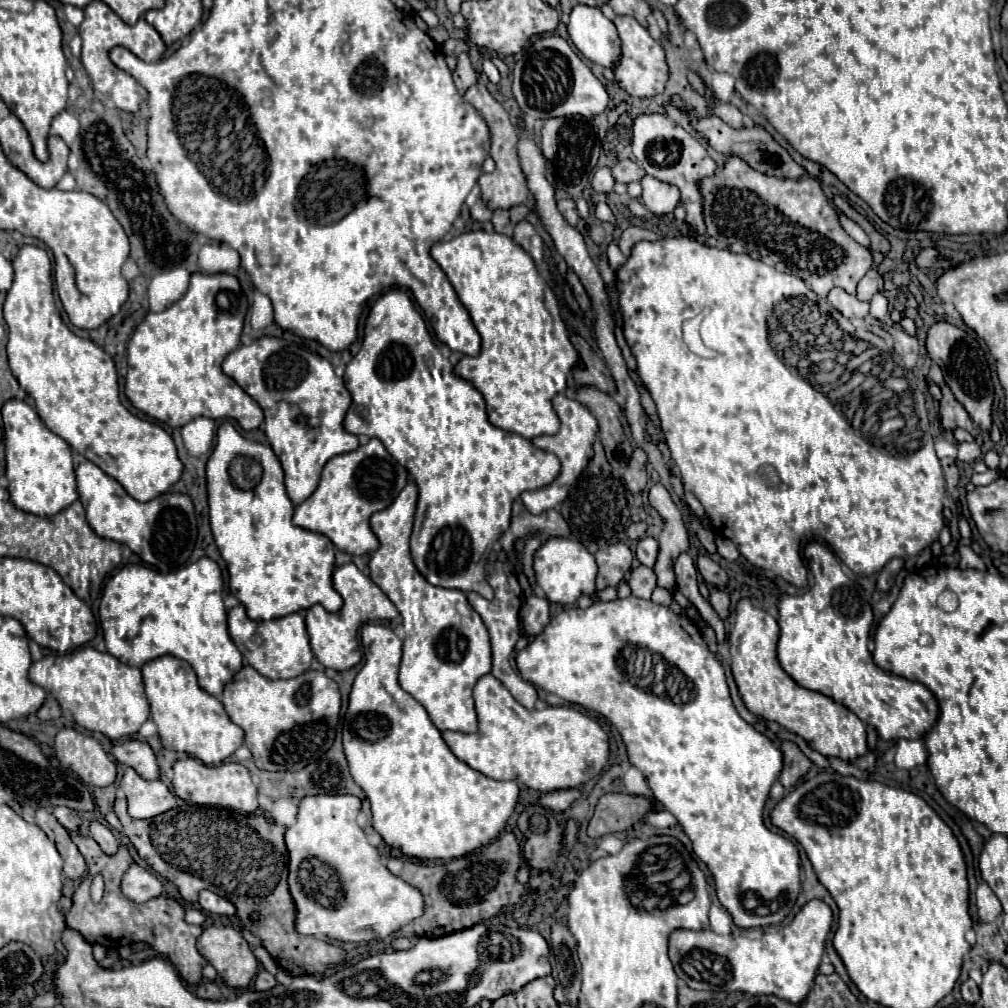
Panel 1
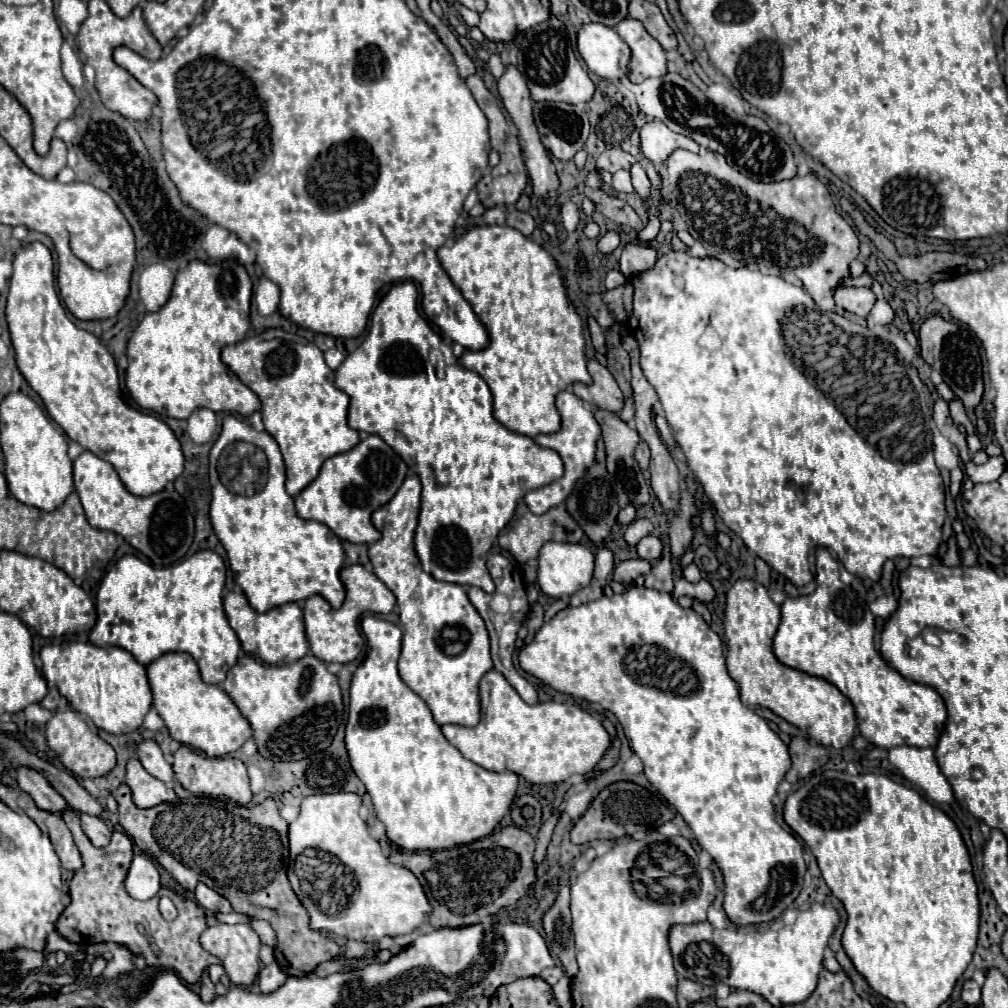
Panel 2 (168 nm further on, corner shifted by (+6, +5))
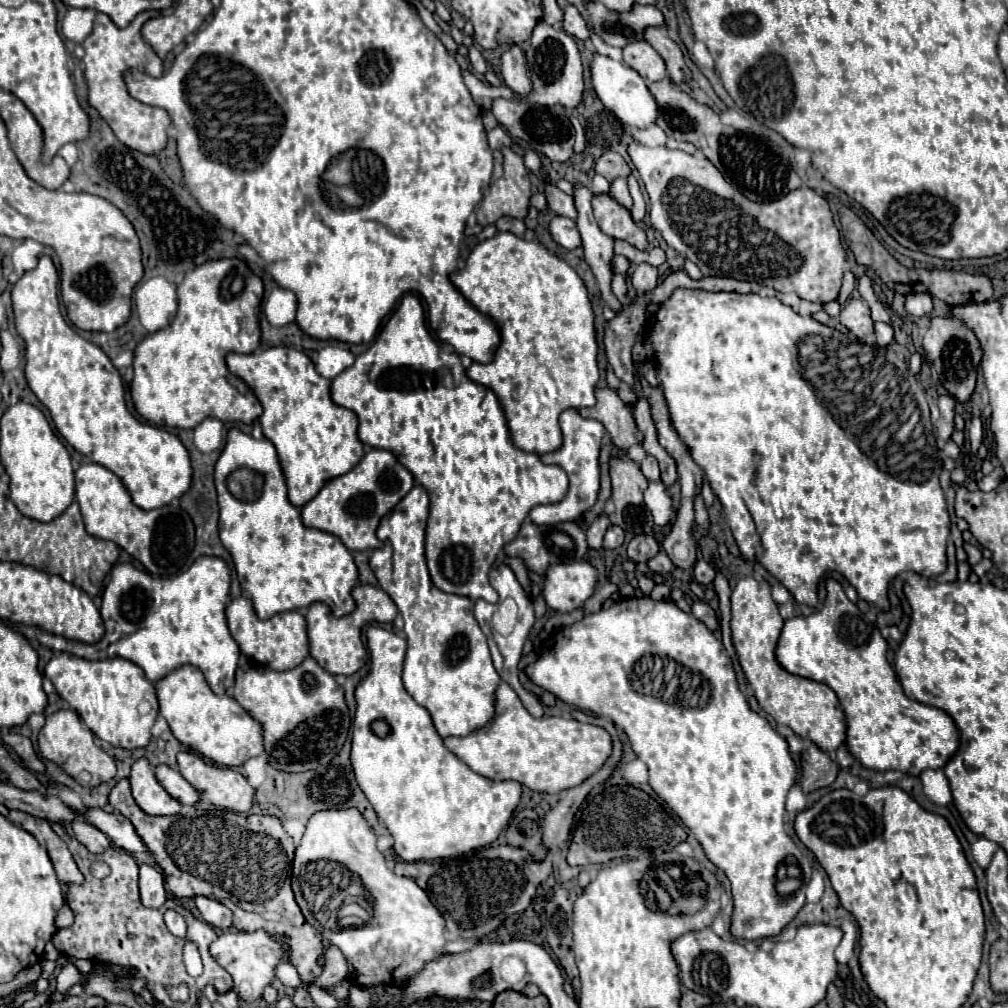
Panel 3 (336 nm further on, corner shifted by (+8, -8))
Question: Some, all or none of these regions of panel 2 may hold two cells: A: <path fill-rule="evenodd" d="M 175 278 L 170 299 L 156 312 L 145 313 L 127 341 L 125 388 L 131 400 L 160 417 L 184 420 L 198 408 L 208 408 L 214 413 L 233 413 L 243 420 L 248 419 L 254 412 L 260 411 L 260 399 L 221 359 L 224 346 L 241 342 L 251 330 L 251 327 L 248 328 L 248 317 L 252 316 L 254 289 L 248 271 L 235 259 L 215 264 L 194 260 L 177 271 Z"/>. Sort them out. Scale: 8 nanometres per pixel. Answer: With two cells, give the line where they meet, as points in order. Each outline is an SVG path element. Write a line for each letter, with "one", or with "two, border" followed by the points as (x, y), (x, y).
A: one

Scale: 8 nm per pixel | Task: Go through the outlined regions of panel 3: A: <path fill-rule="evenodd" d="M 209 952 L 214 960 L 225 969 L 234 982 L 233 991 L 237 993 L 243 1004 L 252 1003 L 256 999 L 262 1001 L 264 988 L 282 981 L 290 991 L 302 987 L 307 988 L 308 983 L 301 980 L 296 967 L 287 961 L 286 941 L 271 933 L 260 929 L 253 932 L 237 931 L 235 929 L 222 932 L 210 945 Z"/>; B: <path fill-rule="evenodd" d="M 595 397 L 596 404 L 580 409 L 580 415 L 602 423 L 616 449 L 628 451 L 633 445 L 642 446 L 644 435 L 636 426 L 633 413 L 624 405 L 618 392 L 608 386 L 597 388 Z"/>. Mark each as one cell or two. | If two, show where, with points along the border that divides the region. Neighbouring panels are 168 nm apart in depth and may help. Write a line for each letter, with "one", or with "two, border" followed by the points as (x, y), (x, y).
A: two, border (286, 960), (283, 959), (275, 968), (276, 980)
B: one

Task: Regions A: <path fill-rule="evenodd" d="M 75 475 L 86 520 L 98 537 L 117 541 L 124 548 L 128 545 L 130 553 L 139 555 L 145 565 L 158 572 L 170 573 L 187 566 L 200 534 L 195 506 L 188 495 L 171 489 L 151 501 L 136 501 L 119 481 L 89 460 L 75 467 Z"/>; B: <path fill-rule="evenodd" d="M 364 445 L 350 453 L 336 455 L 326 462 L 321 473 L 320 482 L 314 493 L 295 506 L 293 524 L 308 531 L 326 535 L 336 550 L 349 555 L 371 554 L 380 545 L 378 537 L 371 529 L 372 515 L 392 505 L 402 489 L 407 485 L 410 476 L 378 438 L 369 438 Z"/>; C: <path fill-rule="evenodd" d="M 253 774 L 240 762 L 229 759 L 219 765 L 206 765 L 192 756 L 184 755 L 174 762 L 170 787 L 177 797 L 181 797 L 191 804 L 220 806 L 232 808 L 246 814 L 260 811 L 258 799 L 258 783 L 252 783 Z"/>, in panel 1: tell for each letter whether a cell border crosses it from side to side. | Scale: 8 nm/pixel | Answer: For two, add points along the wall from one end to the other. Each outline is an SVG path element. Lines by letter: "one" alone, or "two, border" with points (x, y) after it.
A: one
B: one
C: one

